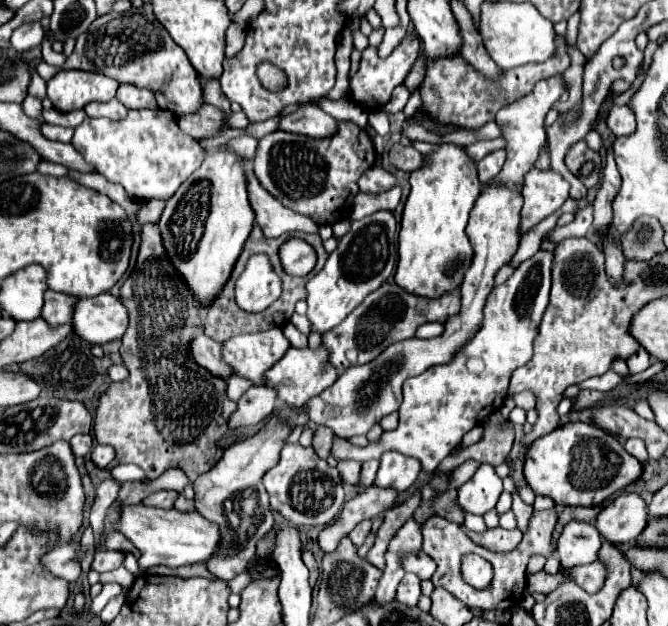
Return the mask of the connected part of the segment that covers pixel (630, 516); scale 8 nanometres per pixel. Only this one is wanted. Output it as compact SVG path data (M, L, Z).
M622 493L608 503L596 517L594 527L612 545L634 541L648 525L646 503L636 493Z

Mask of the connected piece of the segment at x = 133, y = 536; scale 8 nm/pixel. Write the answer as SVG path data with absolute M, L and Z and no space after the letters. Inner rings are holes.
M146 505L124 507L116 529L124 533L142 551L142 557L138 559L140 567L138 575L144 575L150 567L156 565L180 567L180 565L206 563L218 551L218 541L220 541L218 525L202 519L202 515L196 511L182 513L176 509L156 509Z

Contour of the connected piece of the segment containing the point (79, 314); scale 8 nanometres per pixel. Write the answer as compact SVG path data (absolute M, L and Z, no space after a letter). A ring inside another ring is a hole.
M100 293L98 297L80 299L76 303L72 325L78 337L94 345L104 345L122 339L128 329L128 311L120 297Z

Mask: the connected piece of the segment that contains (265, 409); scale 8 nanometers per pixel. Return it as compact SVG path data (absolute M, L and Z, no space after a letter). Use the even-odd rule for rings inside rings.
M252 385L238 401L238 409L232 413L228 427L238 425L258 425L270 415L270 409L276 405L276 393L268 387Z

